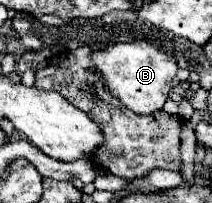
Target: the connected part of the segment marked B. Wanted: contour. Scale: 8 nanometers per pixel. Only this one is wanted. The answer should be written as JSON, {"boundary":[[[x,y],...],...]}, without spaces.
{"boundary":[[[146,41],[114,43],[108,45],[106,49],[92,51],[92,63],[96,73],[104,79],[106,91],[112,97],[118,97],[118,101],[122,101],[122,105],[126,105],[128,109],[142,115],[154,113],[164,107],[172,89],[172,79],[176,77],[176,69],[178,69],[178,67],[170,67],[174,65],[172,55]]]}

